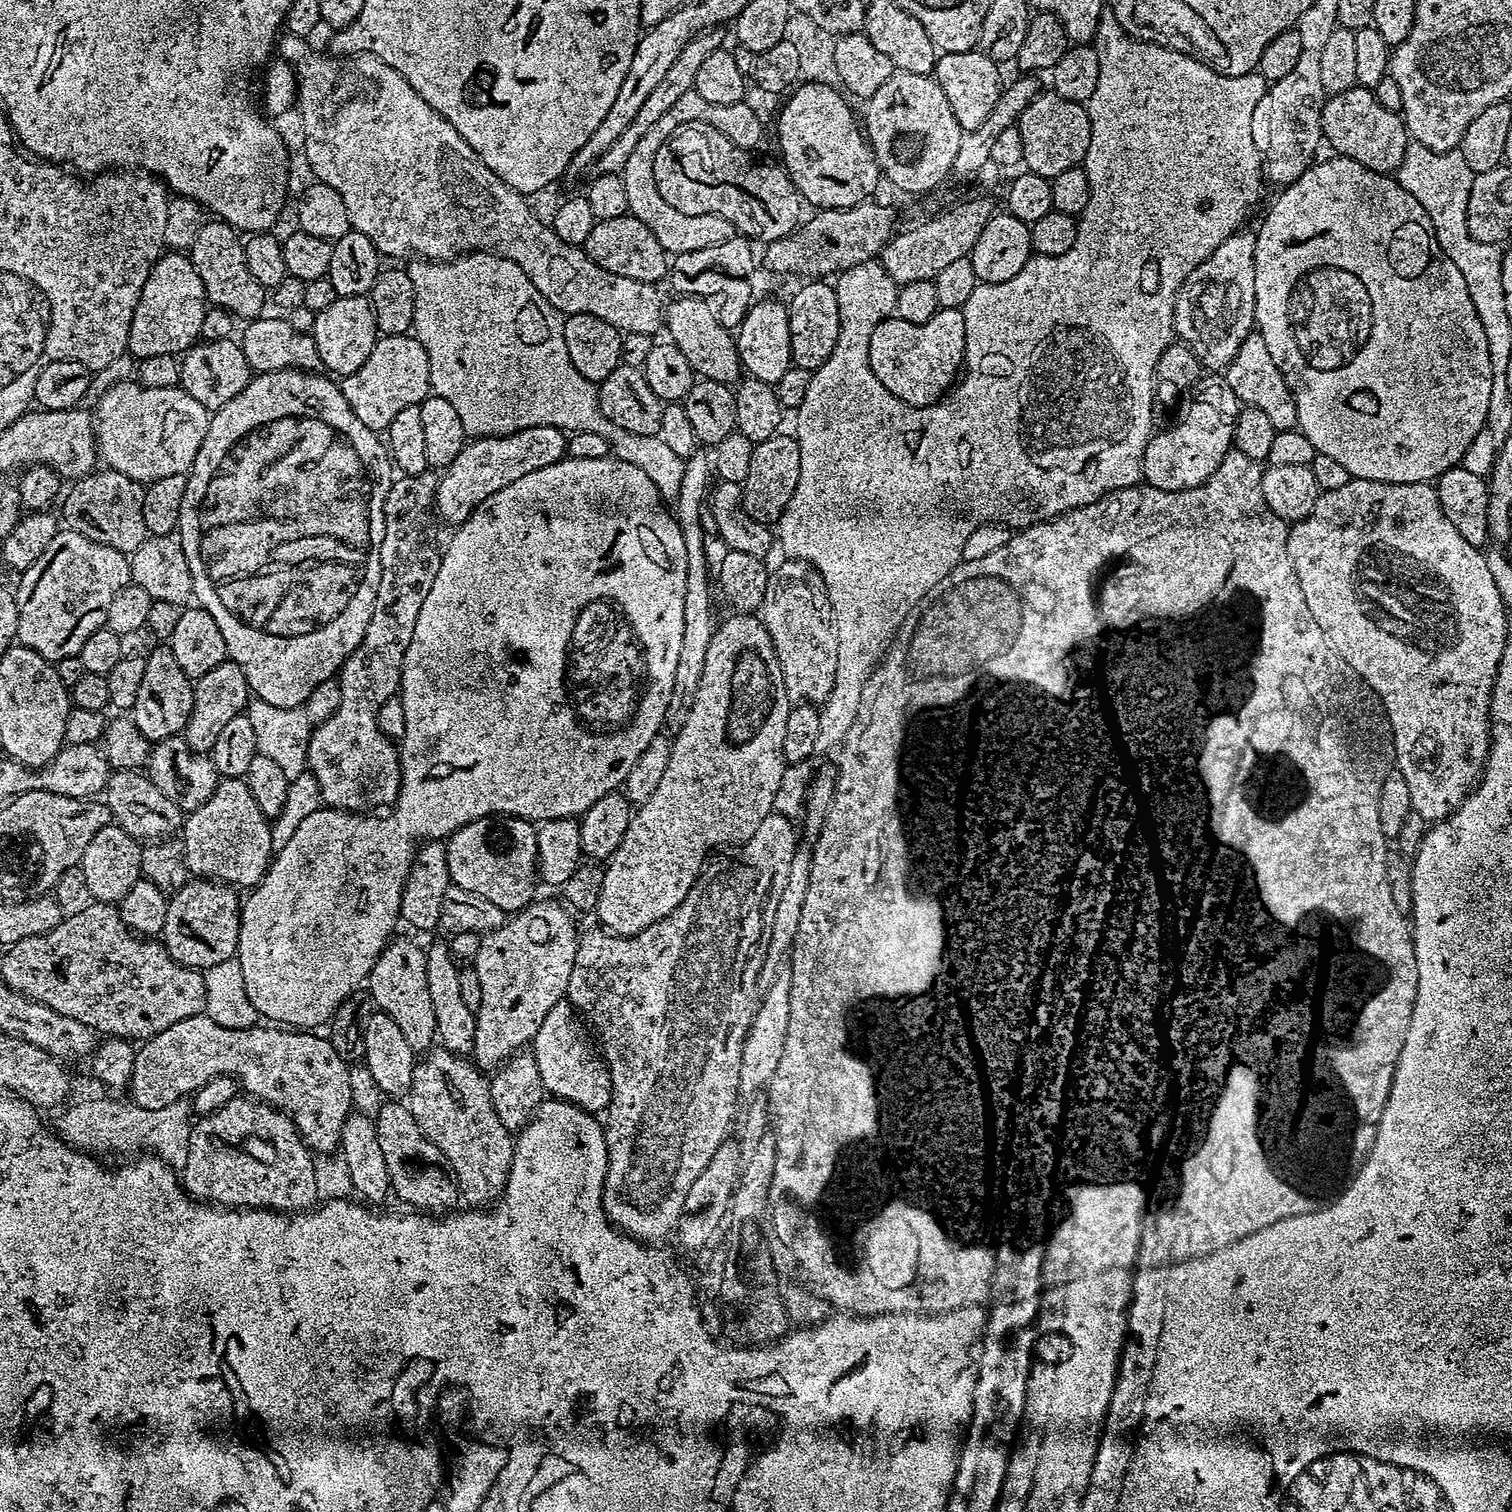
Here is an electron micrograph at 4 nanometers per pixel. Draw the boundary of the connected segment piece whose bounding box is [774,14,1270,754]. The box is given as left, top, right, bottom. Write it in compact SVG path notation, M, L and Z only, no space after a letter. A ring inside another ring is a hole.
M1111 14L1101 16L1096 27L1094 44L1096 53L1098 54L1100 73L1098 74L1098 86L1094 86L1094 94L1090 94L1090 98L1086 101L1088 117L1090 118L1090 150L1086 150L1086 158L1082 165L1090 178L1090 202L1086 202L1086 210L1078 218L1078 238L1074 242L1074 246L1070 246L1070 250L1066 250L1066 254L1058 254L1057 256L1033 255L1032 259L1026 262L1026 266L1022 266L1022 270L1018 270L1018 274L1014 274L1014 278L1010 278L1006 282L998 282L997 284L977 283L974 294L970 294L970 298L962 310L964 321L966 322L964 367L954 387L947 395L937 400L935 404L914 406L913 404L902 402L894 394L890 394L890 390L886 390L886 386L882 386L882 382L878 382L878 378L870 366L868 347L870 346L870 338L874 335L874 326L878 326L881 319L887 317L890 310L895 309L896 290L898 287L890 278L890 274L886 274L886 270L880 264L879 259L875 258L864 261L860 265L855 265L853 268L844 270L835 277L836 341L834 342L834 351L831 352L830 358L826 358L826 362L822 362L822 366L818 366L816 371L813 372L810 378L810 387L806 390L806 399L803 400L800 408L795 409L796 429L794 429L794 435L802 454L802 470L798 474L798 486L794 486L794 494L790 498L790 502L786 502L786 510L782 510L780 519L774 525L774 536L778 541L778 548L784 551L783 555L790 560L805 560L806 562L810 562L818 570L818 574L828 591L830 606L832 607L832 621L836 627L836 637L838 638L838 670L834 670L834 686L830 690L827 700L823 701L820 708L820 717L818 718L818 730L820 733L818 734L818 742L814 745L814 750L817 754L828 752L832 747L833 751L833 749L843 743L846 734L850 730L850 726L854 726L854 714L858 714L858 702L862 702L862 686L866 686L873 668L884 659L884 654L888 651L889 644L896 637L897 630L902 626L902 622L908 617L914 605L927 592L934 590L934 586L938 586L938 582L942 582L947 578L950 570L954 570L962 563L962 546L966 546L966 538L970 538L970 530L974 530L980 524L1006 524L1012 530L1029 528L1031 524L1037 524L1043 520L1052 520L1055 516L1062 515L1063 512L1069 512L1078 506L1086 506L1090 502L1101 500L1106 494L1117 492L1123 488L1135 488L1141 483L1144 471L1144 451L1148 445L1149 438L1154 434L1152 398L1156 391L1158 358L1162 358L1162 350L1166 350L1166 346L1173 343L1174 340L1172 323L1174 322L1176 292L1182 286L1184 279L1190 274L1190 270L1194 270L1194 266L1198 266L1210 253L1218 250L1218 246L1227 236L1231 236L1233 232L1245 227L1244 219L1247 218L1248 212L1255 210L1256 203L1260 200L1260 195L1263 194L1264 188L1266 189L1264 161L1258 150L1258 146L1254 146L1254 138L1250 134L1250 118L1254 118L1254 106L1258 106L1262 94L1268 91L1270 87L1269 81L1265 80L1259 71L1242 74L1241 76L1227 76L1226 74L1217 72L1209 64L1204 64L1201 60L1195 60L1193 56L1188 56L1184 52L1167 48L1161 44L1151 44L1149 40L1140 40L1137 36L1129 36Z

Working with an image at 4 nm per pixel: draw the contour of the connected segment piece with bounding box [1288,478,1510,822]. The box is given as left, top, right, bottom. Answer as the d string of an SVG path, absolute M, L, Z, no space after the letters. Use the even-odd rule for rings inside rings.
M1355 478L1346 482L1346 486L1342 486L1339 490L1320 493L1314 504L1314 510L1310 510L1306 518L1295 521L1289 527L1288 549L1292 565L1298 574L1298 582L1302 586L1302 594L1306 598L1306 606L1310 606L1310 614L1314 614L1314 622L1322 626L1328 643L1359 674L1365 688L1382 702L1392 727L1392 741L1396 743L1394 768L1402 774L1402 778L1406 778L1413 813L1428 820L1427 822L1447 820L1452 811L1476 787L1482 775L1490 743L1488 704L1492 700L1492 687L1504 653L1504 643L1510 635L1509 609L1504 603L1502 594L1498 594L1498 588L1494 586L1494 578L1490 578L1487 555L1458 534L1458 530L1443 513L1442 506L1439 505L1439 494L1431 483L1387 484L1377 480Z

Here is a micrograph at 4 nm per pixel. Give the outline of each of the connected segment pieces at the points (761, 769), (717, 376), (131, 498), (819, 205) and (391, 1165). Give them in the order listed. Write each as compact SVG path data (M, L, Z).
M731 614L724 621L715 625L710 646L706 649L706 660L702 662L702 680L698 682L698 688L692 698L692 705L686 714L684 725L675 733L670 750L670 762L666 771L662 773L662 779L654 789L654 794L645 804L639 805L633 811L630 826L626 826L626 834L622 834L622 842L618 850L609 856L603 865L604 877L598 894L598 902L594 909L594 916L601 920L603 927L609 932L615 932L619 936L633 936L646 930L646 926L654 926L666 914L674 911L686 898L686 894L694 886L694 882L700 876L706 861L709 859L708 851L719 844L728 844L731 840L743 842L748 839L754 830L762 823L762 818L773 815L774 794L778 794L778 785L782 783L782 770L786 763L782 754L782 741L786 734L786 718L790 707L790 697L786 690L786 682L782 678L782 666L778 662L778 654L774 650L774 642L766 630L763 619L756 614Z
M677 295L675 299L666 308L667 339L676 344L682 354L686 354L686 362L690 362L697 377L719 384L735 385L741 379L742 369L733 333L724 328L718 318L714 318L714 310L710 310L706 301L696 296L681 295Z
M110 467L100 471L93 470L87 476L81 476L71 485L69 492L67 489L63 493L64 520L68 523L65 525L94 542L102 542L106 546L114 546L114 550L130 554L138 550L138 546L142 546L149 536L142 518L145 485L134 478L126 478L126 474L115 472Z
M811 82L793 87L774 124L780 139L782 166L801 197L807 203L809 200L816 210L848 208L867 201L876 183L882 180L872 145L858 123L857 113L849 101L835 91L833 85Z
M396 1098L389 1099L381 1105L374 1121L379 1149L386 1162L386 1172L394 1196L396 1194L398 1199L405 1200L408 1203L405 1205L428 1214L440 1214L451 1209L455 1205L452 1203L458 1200L458 1185L452 1175L452 1168L446 1162L442 1150L438 1150L438 1146L434 1146L434 1142L422 1134L407 1103Z

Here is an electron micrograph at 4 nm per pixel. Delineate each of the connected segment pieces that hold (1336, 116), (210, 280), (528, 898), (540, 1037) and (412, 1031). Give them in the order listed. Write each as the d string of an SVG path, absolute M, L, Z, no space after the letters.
M1359 86L1345 92L1331 93L1324 101L1322 110L1324 140L1338 156L1345 156L1354 162L1362 162L1364 168L1375 172L1392 174L1406 158L1410 143L1408 127L1400 112L1391 112L1378 102L1375 91Z
M219 218L205 222L194 238L190 255L194 270L198 270L198 278L202 278L202 286L215 307L224 308L244 322L256 319L265 311L266 290L246 266L246 250L241 233L227 222Z
M483 816L447 837L446 847L446 862L455 887L494 902L505 914L515 914L533 903L532 891L538 885L536 824L533 821Z
M556 1004L546 1014L536 1039L530 1045L530 1051L536 1055L538 1074L542 1074L545 1093L553 1097L569 1100L586 1112L600 1114L612 1101L612 1083L608 1066L598 1055L597 1049L584 1041L580 1033L581 1021L571 1004Z
M399 936L389 941L380 952L371 968L366 986L367 989L370 988L368 994L371 1001L373 998L375 1002L373 1005L379 1011L390 1015L401 1027L407 1045L415 1052L424 1052L433 1045L437 1035L436 1018L426 977L425 949L419 947L411 937Z

